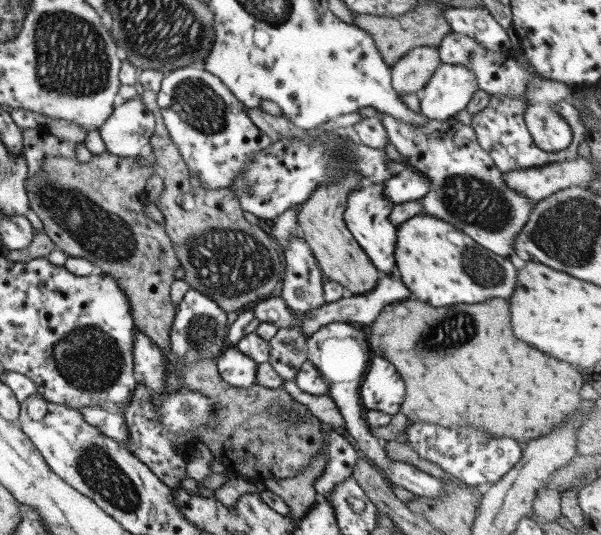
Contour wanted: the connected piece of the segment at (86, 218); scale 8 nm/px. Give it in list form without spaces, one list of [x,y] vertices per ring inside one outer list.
[[[104,152],[98,155],[92,155],[90,160],[86,162],[78,162],[75,158],[47,156],[44,163],[41,164],[41,171],[36,176],[28,176],[25,180],[25,192],[26,197],[29,200],[29,208],[31,208],[36,216],[40,219],[43,226],[43,233],[55,244],[56,248],[61,250],[64,255],[74,258],[83,258],[91,262],[98,272],[102,272],[104,275],[110,275],[118,284],[122,292],[127,296],[131,311],[131,317],[133,320],[136,331],[143,332],[159,349],[160,352],[168,357],[172,357],[170,345],[169,345],[169,331],[170,324],[172,323],[175,308],[169,299],[169,286],[174,280],[172,272],[179,266],[177,257],[174,254],[172,245],[169,238],[166,236],[165,228],[162,223],[156,223],[151,219],[148,219],[142,212],[142,202],[140,198],[144,198],[142,194],[145,193],[144,187],[149,180],[154,168],[148,165],[139,165],[136,161],[136,157],[119,157],[114,156],[108,152]]]

